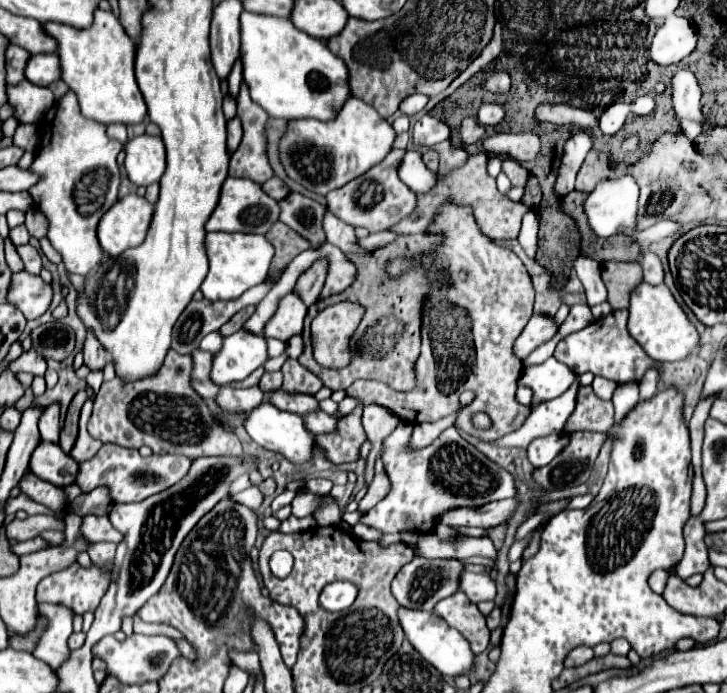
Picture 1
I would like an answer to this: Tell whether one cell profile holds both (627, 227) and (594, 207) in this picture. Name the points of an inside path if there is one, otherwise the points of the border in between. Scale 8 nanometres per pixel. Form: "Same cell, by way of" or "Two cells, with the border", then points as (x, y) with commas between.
Same cell, by way of (615, 208)

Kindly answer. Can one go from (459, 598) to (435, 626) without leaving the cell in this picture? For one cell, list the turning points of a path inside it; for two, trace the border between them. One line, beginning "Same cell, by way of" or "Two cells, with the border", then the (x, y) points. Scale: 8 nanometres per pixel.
Two cells, with the border (433, 611), (436, 615), (443, 617), (450, 627), (457, 629), (466, 638), (475, 656)

